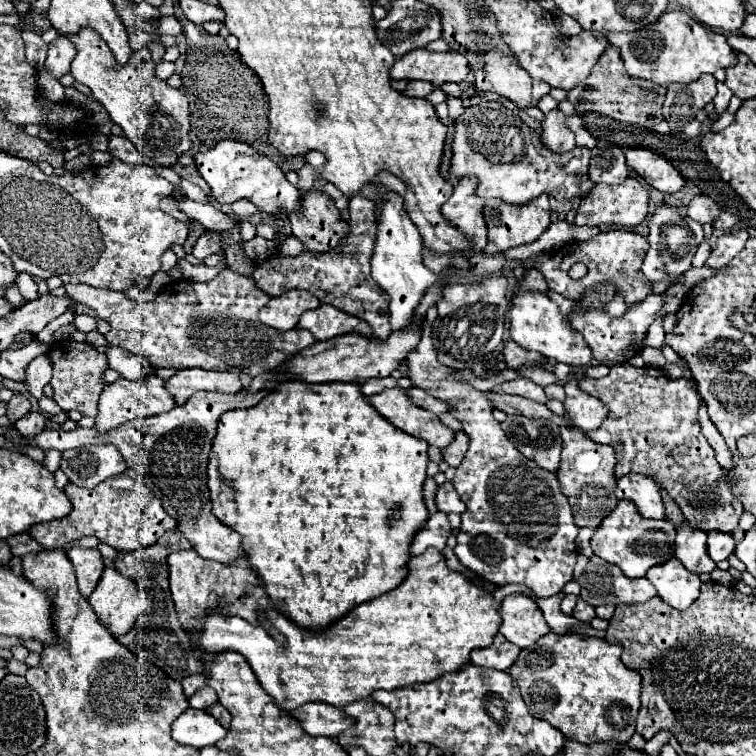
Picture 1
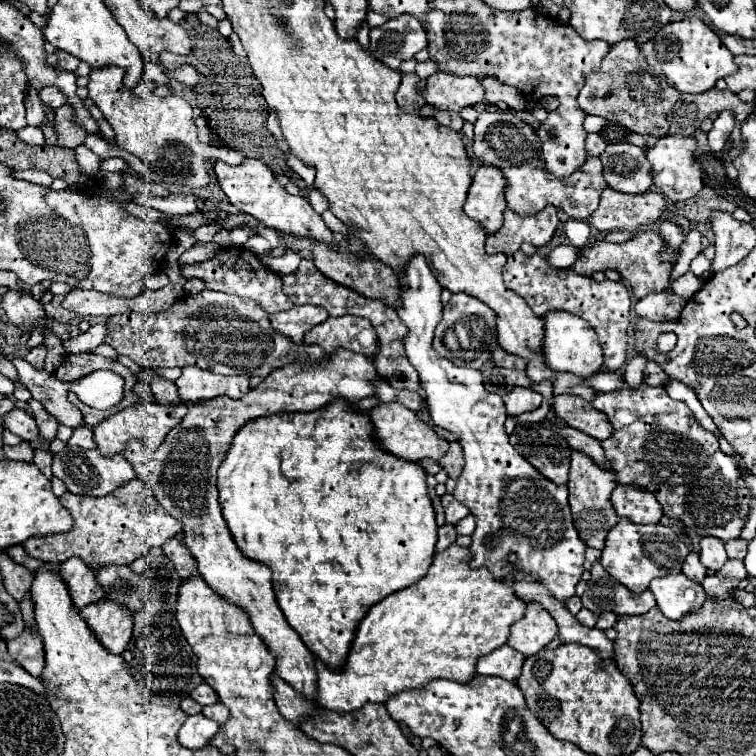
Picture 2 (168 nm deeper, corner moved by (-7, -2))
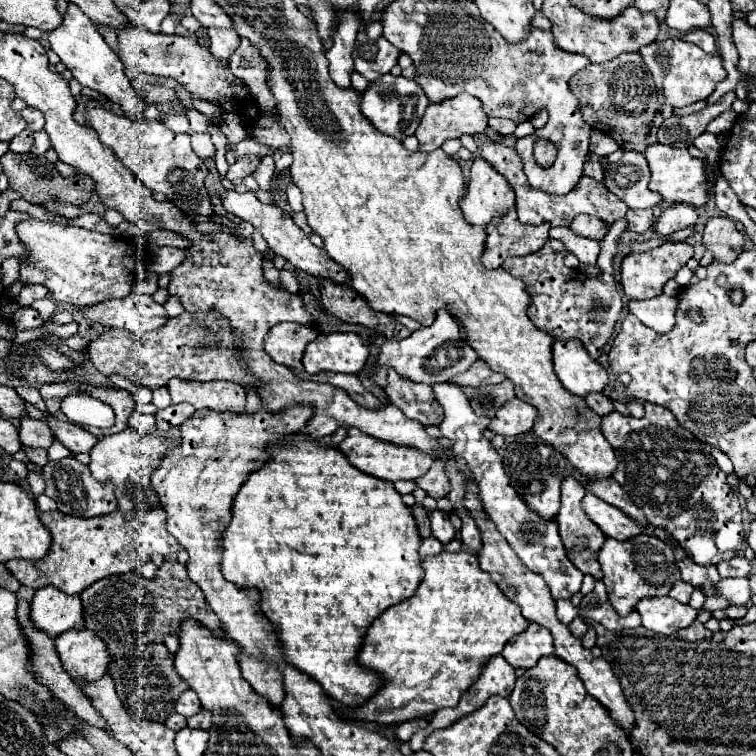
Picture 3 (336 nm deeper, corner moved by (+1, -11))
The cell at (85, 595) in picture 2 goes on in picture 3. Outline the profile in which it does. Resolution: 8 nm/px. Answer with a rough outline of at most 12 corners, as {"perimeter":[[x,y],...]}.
{"perimeter":[[36,590],[30,622],[50,638],[82,630],[80,596]]}

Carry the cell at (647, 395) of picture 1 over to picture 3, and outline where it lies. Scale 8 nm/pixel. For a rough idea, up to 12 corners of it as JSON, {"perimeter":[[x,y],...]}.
{"perimeter":[[612,412],[614,480],[696,564],[738,556],[738,494],[672,412]]}

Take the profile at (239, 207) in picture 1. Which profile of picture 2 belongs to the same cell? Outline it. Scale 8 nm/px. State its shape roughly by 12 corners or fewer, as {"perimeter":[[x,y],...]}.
{"perimeter":[[218,223],[202,225],[194,231],[196,243],[210,243],[224,227]]}

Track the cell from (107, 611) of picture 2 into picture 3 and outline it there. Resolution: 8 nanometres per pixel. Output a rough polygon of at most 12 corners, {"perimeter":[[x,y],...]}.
{"perimeter":[[86,628],[54,640],[62,668],[72,680],[96,682],[110,656]]}

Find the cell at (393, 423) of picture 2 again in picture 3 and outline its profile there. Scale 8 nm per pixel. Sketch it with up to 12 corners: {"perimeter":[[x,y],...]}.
{"perimeter":[[356,428],[338,448],[354,468],[386,482],[416,480],[434,462]]}

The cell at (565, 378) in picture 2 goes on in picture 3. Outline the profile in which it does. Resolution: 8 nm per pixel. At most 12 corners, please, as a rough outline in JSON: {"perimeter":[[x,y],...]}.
{"perimeter":[[592,394],[586,404],[600,416],[614,410],[606,394]]}

